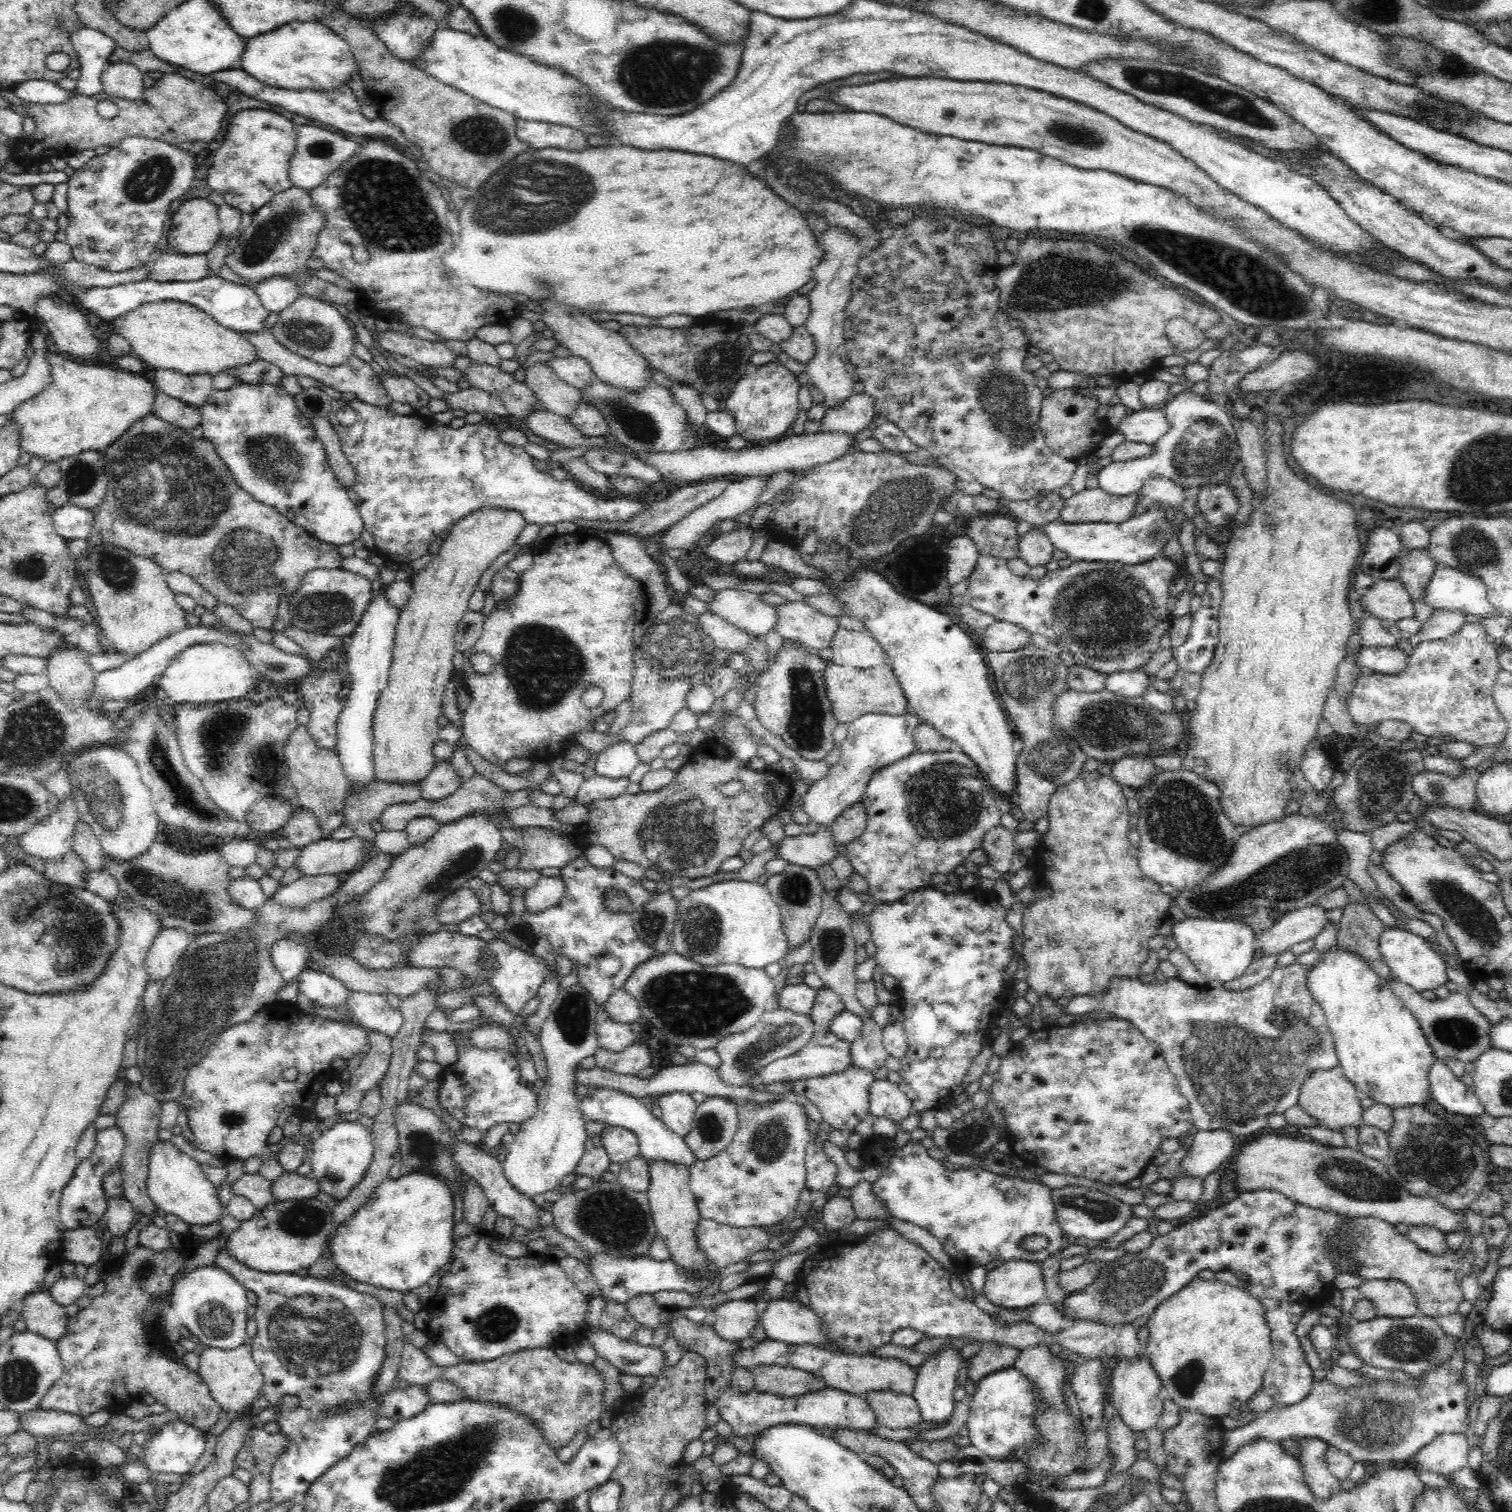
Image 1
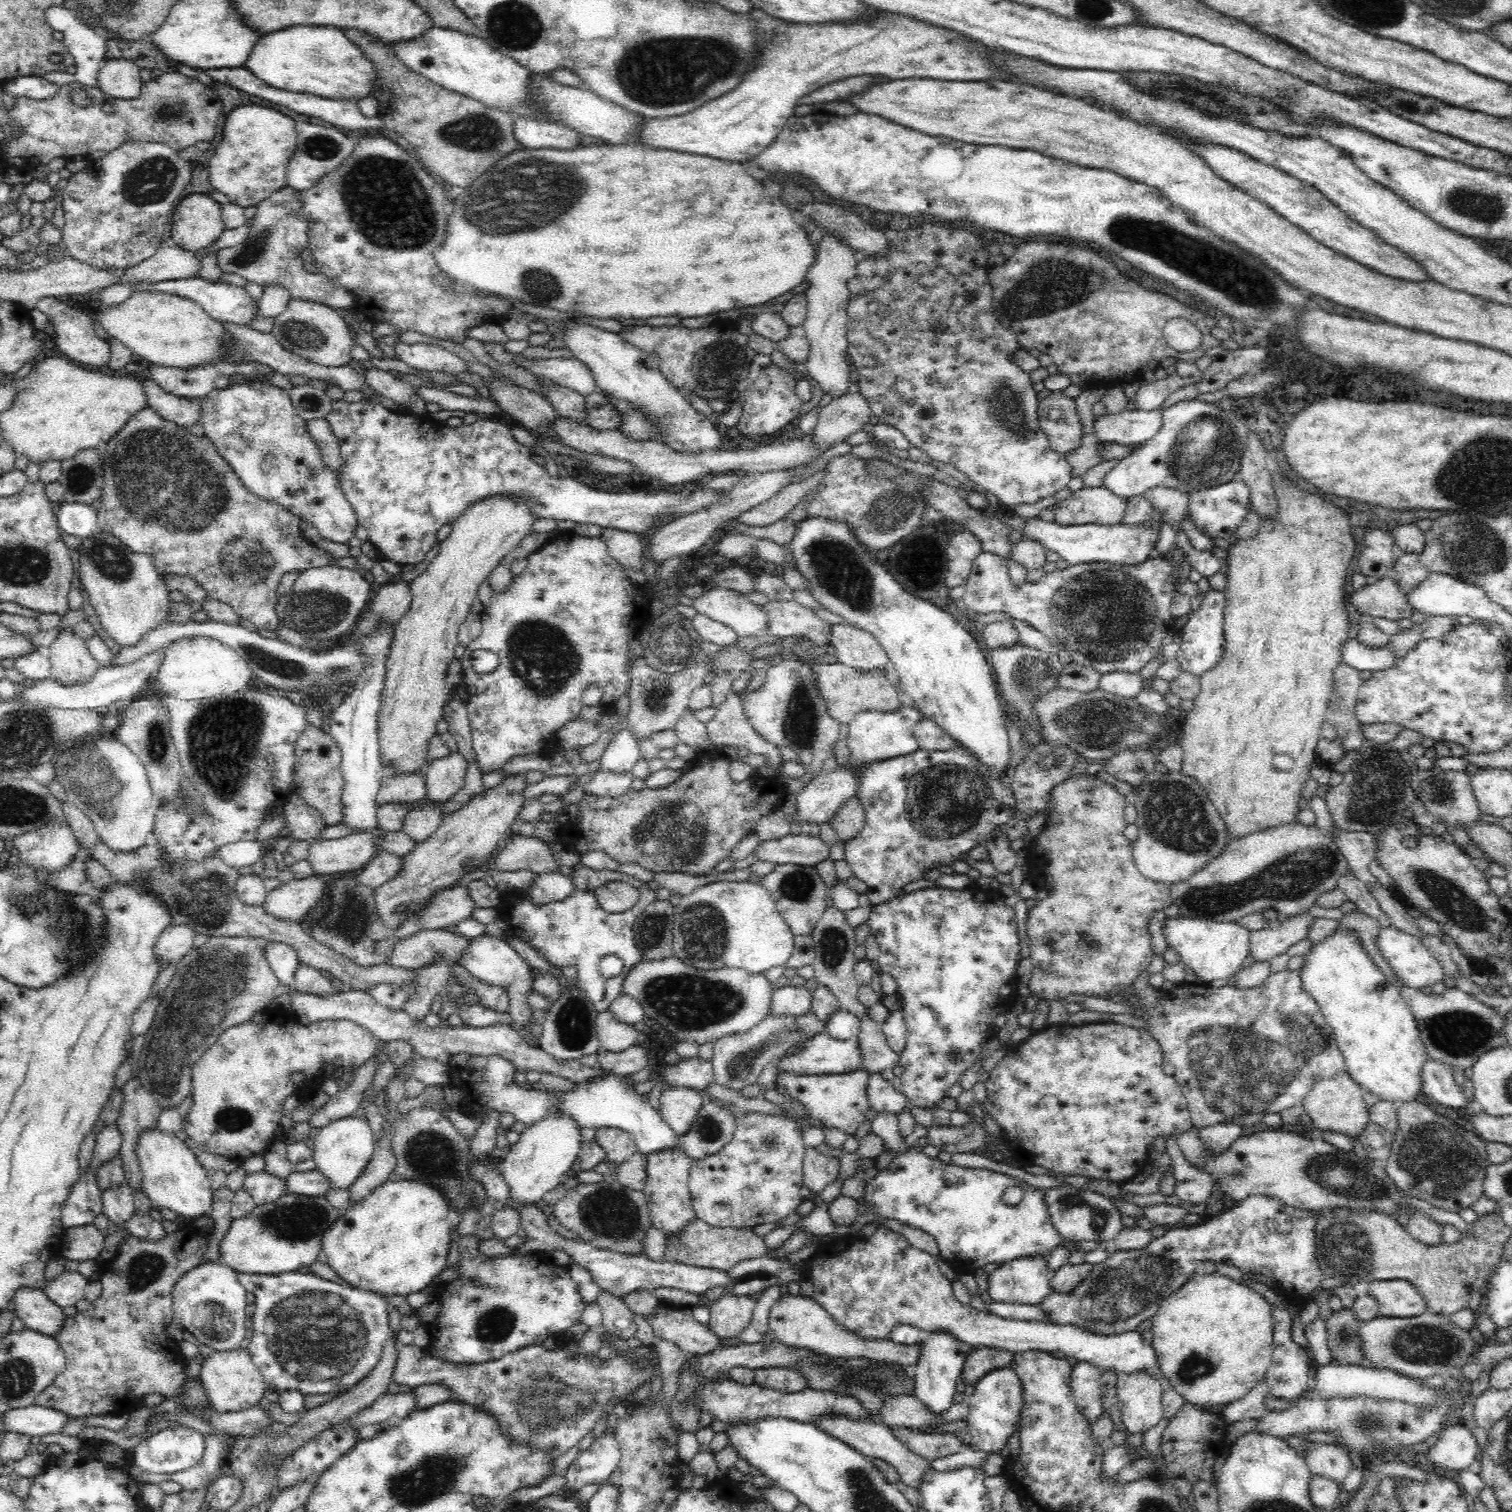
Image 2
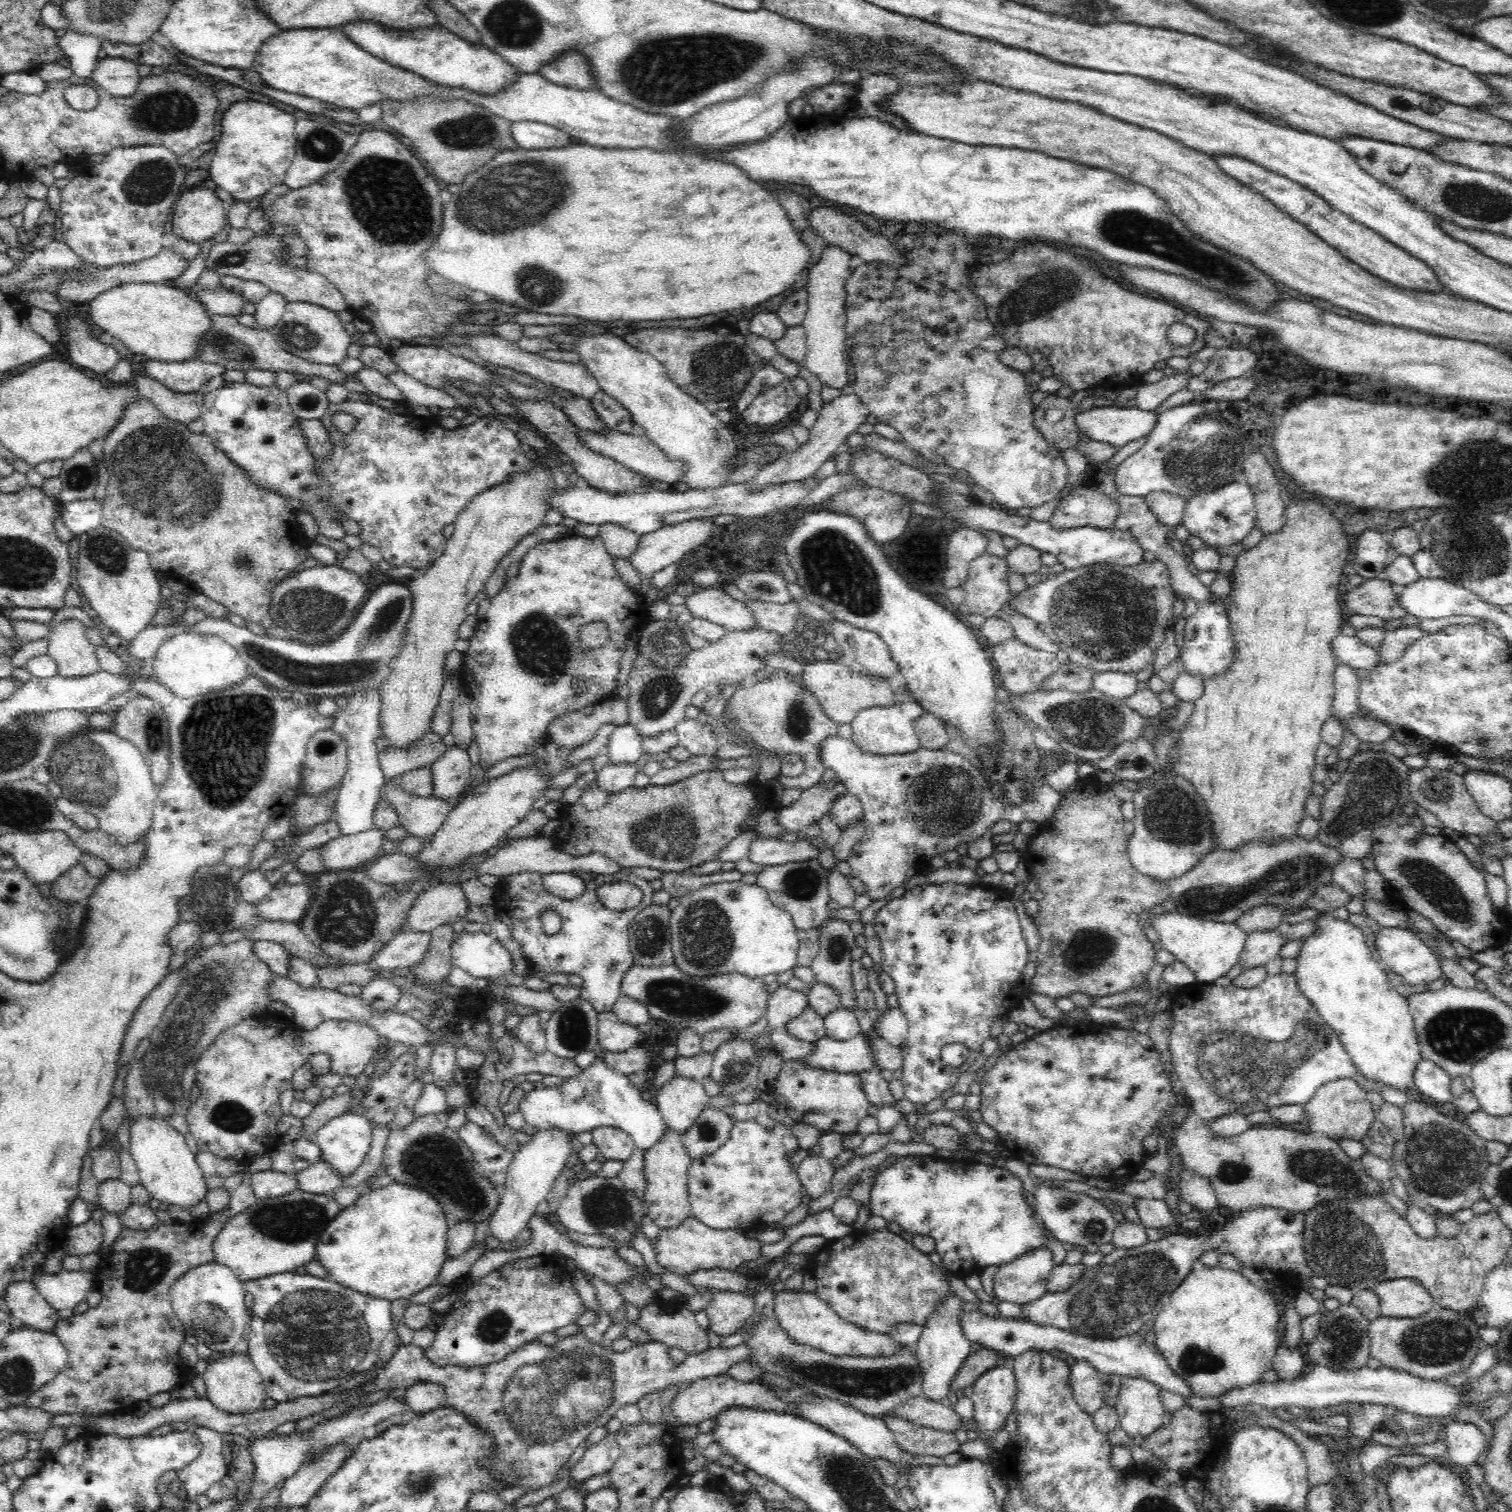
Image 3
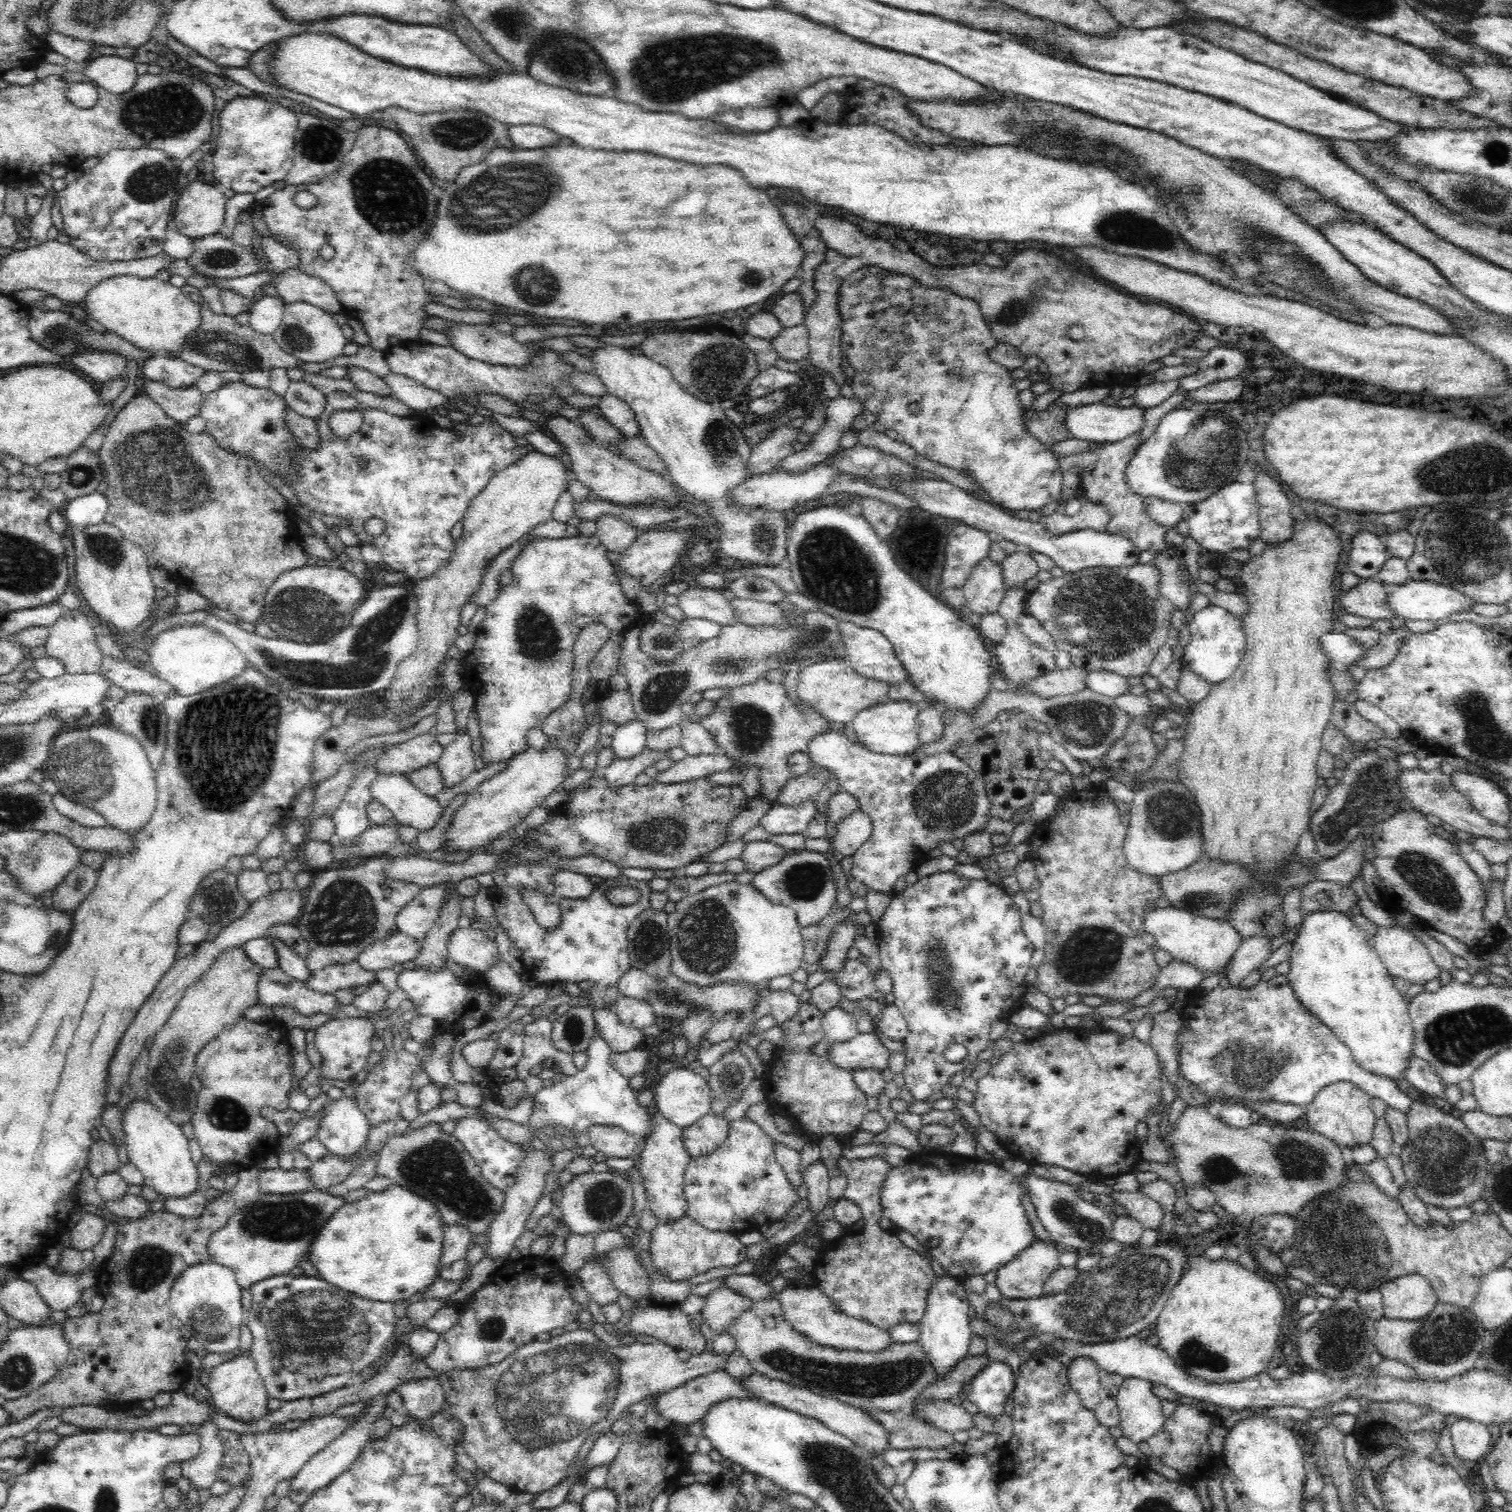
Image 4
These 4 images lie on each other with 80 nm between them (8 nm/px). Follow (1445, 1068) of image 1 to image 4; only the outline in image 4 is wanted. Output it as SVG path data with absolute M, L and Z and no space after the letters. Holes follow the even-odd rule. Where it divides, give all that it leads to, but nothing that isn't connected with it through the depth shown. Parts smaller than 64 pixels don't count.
M1413 1054L1406 1062L1406 1068L1402 1070L1402 1079L1407 1080L1418 1088L1420 1092L1426 1092L1432 1097L1445 1098L1445 1088L1438 1076L1432 1073L1430 1065Z

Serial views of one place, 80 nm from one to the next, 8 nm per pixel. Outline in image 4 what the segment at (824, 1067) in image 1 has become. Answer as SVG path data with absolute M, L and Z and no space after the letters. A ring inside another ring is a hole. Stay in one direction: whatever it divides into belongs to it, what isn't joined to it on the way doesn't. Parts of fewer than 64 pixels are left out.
M859 1032L848 1042L834 1043L826 1057L844 1070L864 1067L882 1073L889 1068L888 1061L891 1054L892 1052L883 1045L876 1032Z

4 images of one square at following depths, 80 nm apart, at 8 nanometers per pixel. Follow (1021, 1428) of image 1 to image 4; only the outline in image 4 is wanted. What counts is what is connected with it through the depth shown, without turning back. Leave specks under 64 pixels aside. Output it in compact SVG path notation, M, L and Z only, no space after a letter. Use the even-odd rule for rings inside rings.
M991 1361L972 1381L969 1400L986 1416L1003 1414L1004 1402L1014 1386L1012 1368L1000 1361Z

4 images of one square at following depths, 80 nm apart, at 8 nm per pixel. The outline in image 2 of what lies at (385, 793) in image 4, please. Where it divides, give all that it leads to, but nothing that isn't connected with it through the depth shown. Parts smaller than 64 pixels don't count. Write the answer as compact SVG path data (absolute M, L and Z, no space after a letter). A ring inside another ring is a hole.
M430 801L400 803L406 807L406 817L403 819L401 831L414 842L421 843L438 831L445 816L437 803L431 804Z

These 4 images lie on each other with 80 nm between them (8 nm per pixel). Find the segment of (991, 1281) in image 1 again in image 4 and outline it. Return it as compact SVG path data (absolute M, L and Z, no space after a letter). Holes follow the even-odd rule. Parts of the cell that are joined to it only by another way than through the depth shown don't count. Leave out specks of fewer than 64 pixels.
M1034 1240L1014 1260L997 1270L995 1281L1002 1298L1030 1299L1040 1296L1045 1282L1059 1267L1062 1250L1047 1240Z

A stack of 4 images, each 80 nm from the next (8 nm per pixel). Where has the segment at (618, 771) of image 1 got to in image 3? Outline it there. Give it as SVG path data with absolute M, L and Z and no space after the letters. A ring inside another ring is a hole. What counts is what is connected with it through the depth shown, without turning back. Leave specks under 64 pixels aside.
M633 724L617 726L609 736L609 762L614 764L628 764L636 762L643 753L641 745L643 737Z

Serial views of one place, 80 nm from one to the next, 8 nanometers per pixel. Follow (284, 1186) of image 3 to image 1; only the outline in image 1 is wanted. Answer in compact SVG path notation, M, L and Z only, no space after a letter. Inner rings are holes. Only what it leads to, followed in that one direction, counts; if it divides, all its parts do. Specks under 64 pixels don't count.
M259 1172L244 1173L232 1186L234 1194L240 1194L254 1203L257 1209L275 1201L273 1192L273 1181L266 1179Z

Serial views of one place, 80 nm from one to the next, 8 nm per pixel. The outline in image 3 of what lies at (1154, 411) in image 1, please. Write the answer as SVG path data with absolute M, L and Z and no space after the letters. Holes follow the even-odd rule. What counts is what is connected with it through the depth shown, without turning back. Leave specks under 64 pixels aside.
M1092 406L1085 411L1077 411L1075 424L1079 434L1086 435L1088 440L1123 447L1134 440L1146 437L1154 429L1157 414L1135 407L1102 407Z

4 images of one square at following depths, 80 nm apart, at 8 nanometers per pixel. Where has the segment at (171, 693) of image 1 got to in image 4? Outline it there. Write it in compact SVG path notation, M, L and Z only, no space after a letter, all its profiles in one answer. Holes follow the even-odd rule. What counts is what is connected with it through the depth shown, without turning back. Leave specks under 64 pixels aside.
M204 624L178 626L152 639L148 648L149 661L158 678L169 682L178 694L190 696L210 686L218 686L222 682L242 674L248 665L242 651L221 632L214 631Z

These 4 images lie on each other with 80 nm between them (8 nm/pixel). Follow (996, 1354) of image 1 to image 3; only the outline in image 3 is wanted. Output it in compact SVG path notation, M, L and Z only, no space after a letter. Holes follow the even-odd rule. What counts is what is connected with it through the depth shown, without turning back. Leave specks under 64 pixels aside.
M983 1348L975 1354L968 1355L966 1361L958 1368L953 1382L948 1388L949 1392L956 1393L966 1387L973 1387L974 1382L988 1370L998 1366L998 1356L994 1351Z

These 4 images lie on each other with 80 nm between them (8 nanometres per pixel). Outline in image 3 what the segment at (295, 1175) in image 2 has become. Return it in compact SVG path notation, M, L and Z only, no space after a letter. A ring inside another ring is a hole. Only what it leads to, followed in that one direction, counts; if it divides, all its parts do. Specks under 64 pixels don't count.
M321 1159L311 1163L308 1168L297 1171L295 1175L299 1182L299 1189L314 1194L333 1194L333 1191L341 1186L344 1180L331 1164Z

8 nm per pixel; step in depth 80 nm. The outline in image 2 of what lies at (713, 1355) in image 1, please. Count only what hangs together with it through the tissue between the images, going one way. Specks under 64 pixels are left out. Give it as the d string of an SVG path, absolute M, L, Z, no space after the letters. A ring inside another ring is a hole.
M658 1304L646 1321L657 1338L676 1344L689 1356L709 1354L722 1347L709 1326L693 1318L690 1308L672 1308Z

